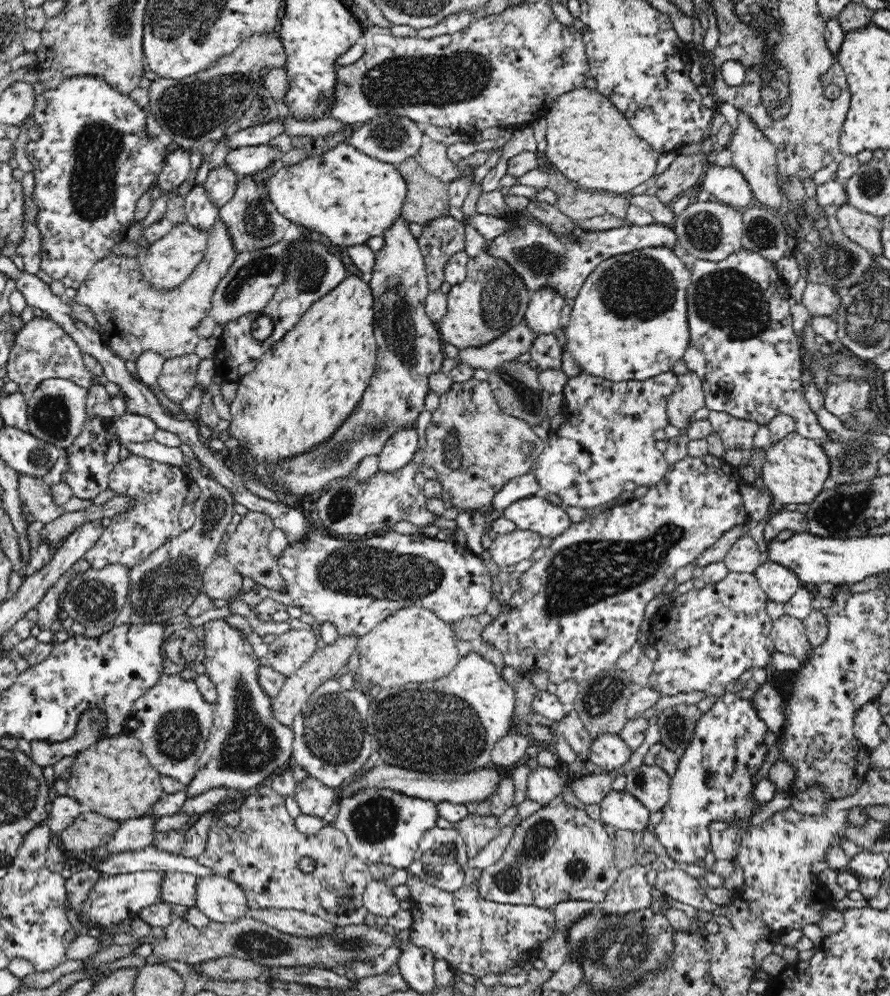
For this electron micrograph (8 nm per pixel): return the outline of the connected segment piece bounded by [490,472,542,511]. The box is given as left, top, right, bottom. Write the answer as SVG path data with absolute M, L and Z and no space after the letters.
M526 473L511 478L494 494L490 505L495 511L503 511L508 508L512 502L532 496L532 494L542 493L534 473Z

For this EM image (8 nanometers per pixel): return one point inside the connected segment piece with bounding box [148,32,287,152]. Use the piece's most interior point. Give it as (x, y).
(192, 111)

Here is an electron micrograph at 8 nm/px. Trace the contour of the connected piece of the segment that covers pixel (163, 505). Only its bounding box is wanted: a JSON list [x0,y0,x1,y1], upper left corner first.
[85,454,189,569]

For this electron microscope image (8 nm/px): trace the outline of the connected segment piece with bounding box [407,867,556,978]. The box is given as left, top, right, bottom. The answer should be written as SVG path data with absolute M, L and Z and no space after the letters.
M470 867L466 871L462 886L452 892L428 884L415 875L412 875L407 882L413 916L408 941L414 946L430 949L434 960L445 960L454 973L459 975L466 973L476 978L492 973L500 976L508 968L519 966L519 956L522 953L536 955L537 950L553 935L556 922L551 909L534 905L502 904L482 898L478 892L480 872L480 869Z

